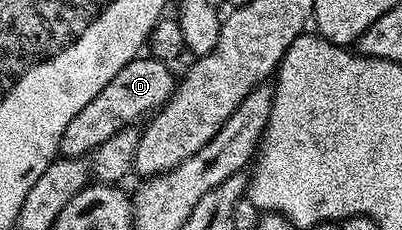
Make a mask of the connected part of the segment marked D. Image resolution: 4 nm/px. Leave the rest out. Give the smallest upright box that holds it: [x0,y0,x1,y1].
[60,54,175,158]

